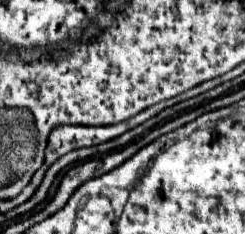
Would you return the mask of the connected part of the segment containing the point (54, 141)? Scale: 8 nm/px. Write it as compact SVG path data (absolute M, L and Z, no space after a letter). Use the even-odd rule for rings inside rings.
M122 121L118 125L106 125L106 127L82 127L82 125L58 125L58 127L54 127L48 135L48 145L44 151L44 163L32 175L30 189L36 191L36 187L40 185L42 177L48 169L48 165L52 165L58 157L62 157L62 153L68 153L68 151L78 149L78 147L90 147L96 143L110 141L112 137L122 135L124 131L128 131L140 123L142 121Z

